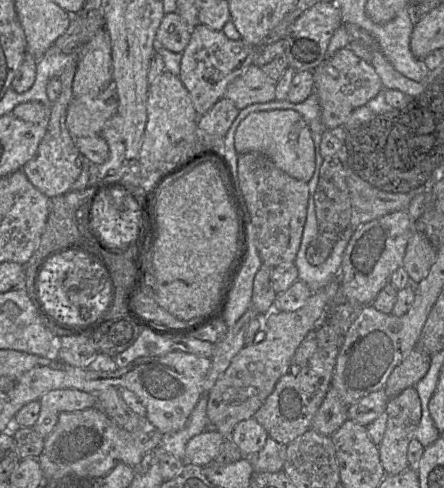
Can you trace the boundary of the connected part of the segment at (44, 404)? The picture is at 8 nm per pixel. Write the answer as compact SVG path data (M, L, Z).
M58 389L44 394L39 402L40 412L33 429L46 438L53 431L61 413L95 407L97 397L95 394L77 389Z

